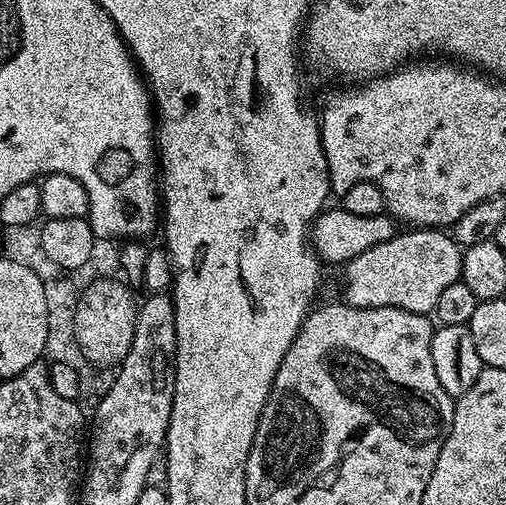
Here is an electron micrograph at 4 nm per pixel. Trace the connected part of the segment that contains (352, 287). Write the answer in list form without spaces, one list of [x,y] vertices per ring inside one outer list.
[[[404,229],[390,241],[382,241],[382,245],[374,245],[374,249],[366,249],[366,253],[358,253],[348,263],[343,264],[344,295],[343,302],[352,307],[397,307],[413,311],[419,315],[435,312],[440,296],[449,285],[461,282],[460,270],[464,256],[462,248],[451,234],[444,229]]]

